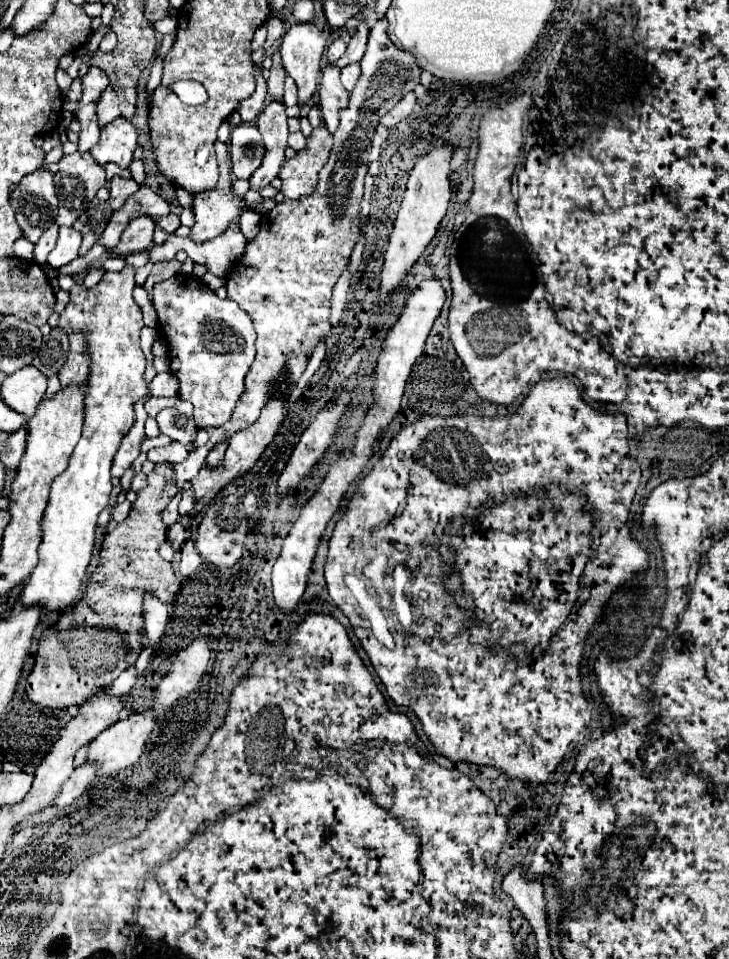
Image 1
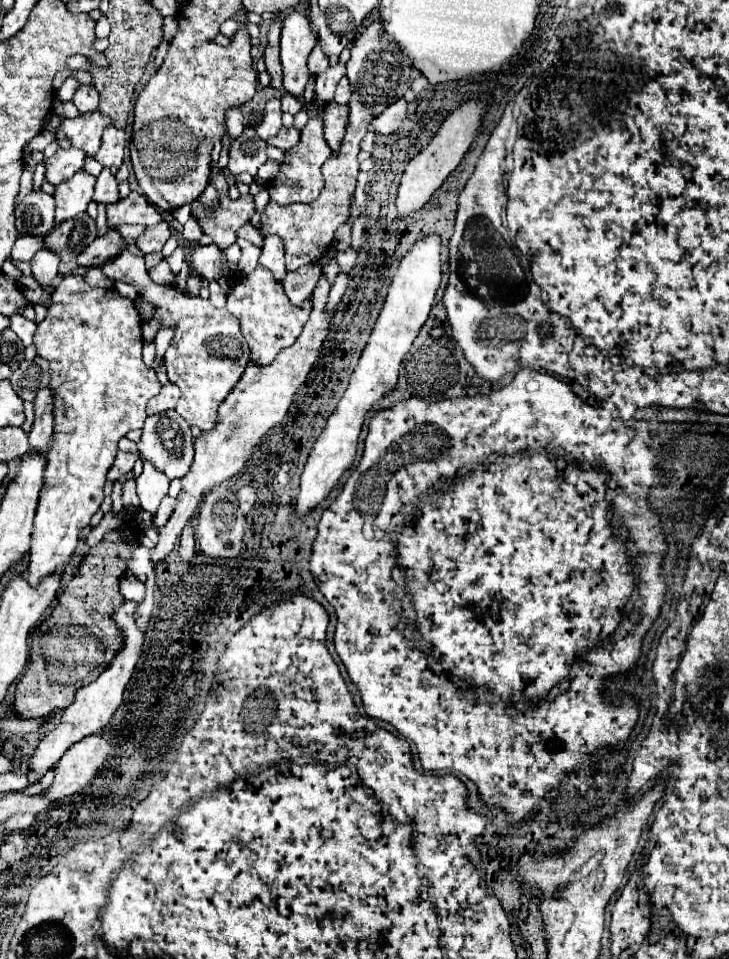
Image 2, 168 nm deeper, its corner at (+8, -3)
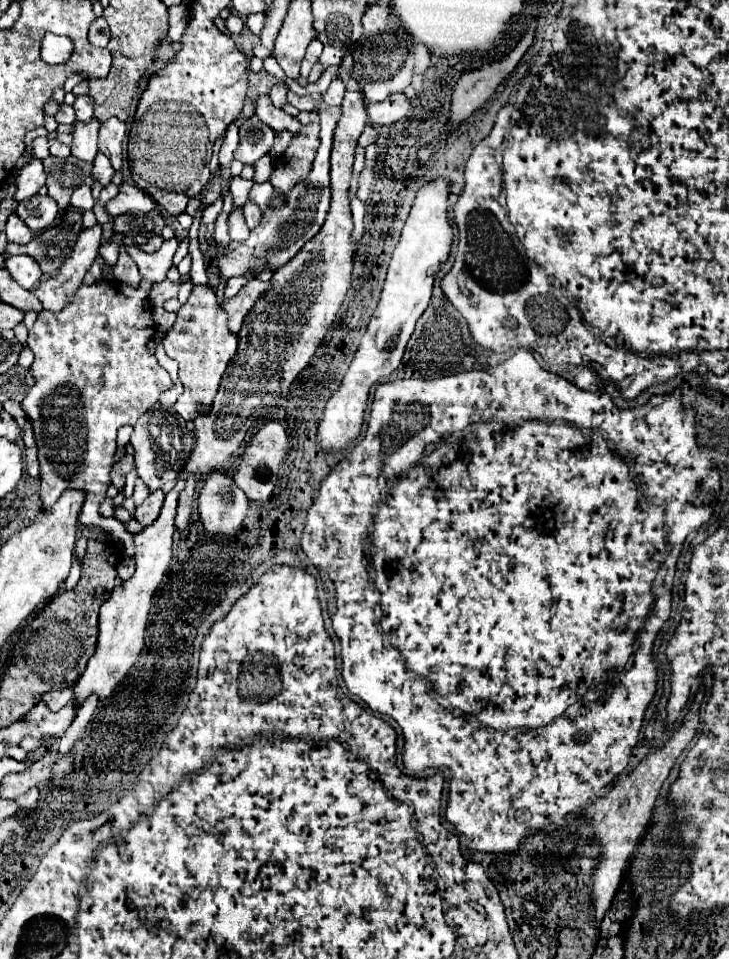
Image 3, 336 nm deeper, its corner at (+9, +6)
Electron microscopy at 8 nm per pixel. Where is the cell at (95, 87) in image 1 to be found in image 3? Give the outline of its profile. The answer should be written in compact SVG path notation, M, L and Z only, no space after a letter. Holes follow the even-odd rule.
M79 95L73 103L73 109L77 113L77 121L89 121L93 117L93 105L95 105L95 101L89 95Z

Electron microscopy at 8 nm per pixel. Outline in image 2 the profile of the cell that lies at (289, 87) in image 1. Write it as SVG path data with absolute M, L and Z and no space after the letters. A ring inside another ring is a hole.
M284 94L282 96L282 110L284 112L288 112L288 114L298 114L300 110L304 108L304 104L298 100L298 98L294 98L294 96L290 96L290 94Z

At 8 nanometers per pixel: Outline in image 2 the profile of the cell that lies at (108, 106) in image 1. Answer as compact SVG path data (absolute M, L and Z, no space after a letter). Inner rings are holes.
M98 110L90 114L80 114L72 120L62 120L58 130L63 130L72 142L72 146L86 152L86 156L96 156L100 148L100 138L104 128L110 124L108 116L102 116Z

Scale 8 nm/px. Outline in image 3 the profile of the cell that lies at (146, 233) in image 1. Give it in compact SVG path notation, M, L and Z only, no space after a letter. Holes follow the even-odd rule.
M99 223L91 229L81 231L75 243L75 251L63 263L59 273L55 277L49 277L47 281L41 281L41 285L33 289L33 295L41 301L43 309L59 311L63 309L63 305L67 305L71 293L75 293L77 285L83 281L85 273L95 261L101 241L103 241L103 229Z

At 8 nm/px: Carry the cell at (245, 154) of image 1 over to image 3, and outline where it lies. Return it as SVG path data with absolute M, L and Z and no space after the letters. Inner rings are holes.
M251 115L249 119L245 119L241 123L239 135L241 135L239 149L235 151L233 157L245 165L253 165L257 159L261 159L263 155L269 153L275 131L271 127L267 127L265 123L261 123L257 119L257 115Z

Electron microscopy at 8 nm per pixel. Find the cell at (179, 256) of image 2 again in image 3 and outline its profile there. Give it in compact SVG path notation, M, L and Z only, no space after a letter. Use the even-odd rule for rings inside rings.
M165 239L159 251L145 253L141 249L128 246L126 248L141 273L141 285L137 289L117 281L117 279L101 279L93 285L79 285L71 301L63 311L41 311L35 325L29 331L27 345L31 347L35 361L31 365L35 387L23 399L23 411L33 421L35 441L39 447L39 463L41 463L41 503L43 509L51 509L57 501L59 493L67 489L85 491L85 501L79 511L78 521L88 525L99 526L113 538L123 555L133 557L135 545L133 538L123 524L114 517L101 517L99 503L103 501L107 487L111 483L109 471L115 461L117 451L117 429L121 425L135 425L137 419L155 405L155 383L171 383L169 373L159 367L155 355L149 353L149 341L153 339L155 327L151 319L149 307L149 287L153 283L161 283L167 278L167 272L173 265L173 255L179 247L179 241Z

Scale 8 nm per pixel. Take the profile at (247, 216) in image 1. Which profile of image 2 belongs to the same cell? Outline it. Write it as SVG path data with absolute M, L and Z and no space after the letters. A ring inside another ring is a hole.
M238 240L238 246L242 250L242 258L238 262L238 272L240 274L252 274L252 270L258 264L258 256L260 256L260 248L256 248L254 244L246 242L246 240Z

